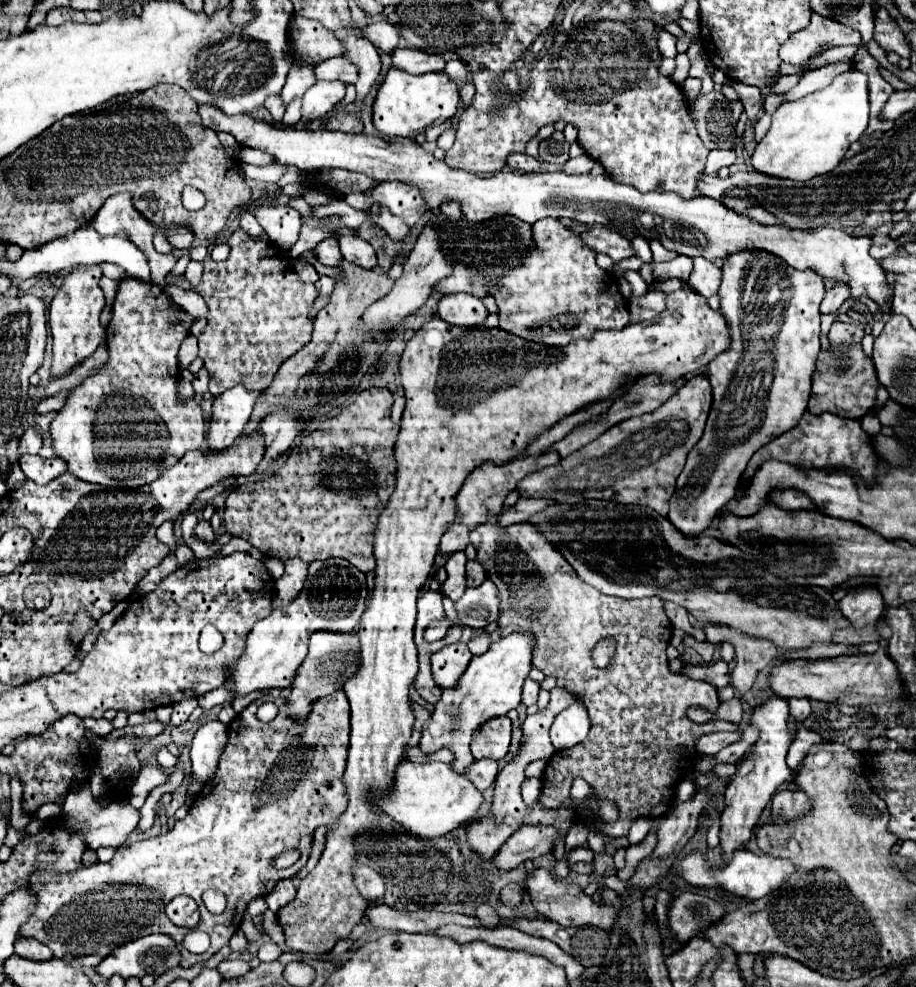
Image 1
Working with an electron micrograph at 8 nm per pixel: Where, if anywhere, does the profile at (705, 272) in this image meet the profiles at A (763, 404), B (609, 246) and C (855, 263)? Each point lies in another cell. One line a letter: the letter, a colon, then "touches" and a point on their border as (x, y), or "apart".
A: touches (720, 281)
B: apart
C: touches (703, 258)

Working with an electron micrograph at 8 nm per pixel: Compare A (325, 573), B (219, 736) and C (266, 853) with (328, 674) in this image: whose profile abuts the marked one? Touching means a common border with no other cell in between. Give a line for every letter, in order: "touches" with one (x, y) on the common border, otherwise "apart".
A: touches (308, 642)
B: apart
C: touches (311, 709)

